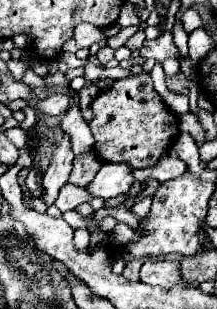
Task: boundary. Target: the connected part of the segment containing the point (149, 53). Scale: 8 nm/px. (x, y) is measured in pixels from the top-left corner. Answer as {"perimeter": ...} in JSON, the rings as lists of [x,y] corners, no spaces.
{"perimeter":[[[162,32],[158,38],[154,40],[146,40],[140,48],[140,56],[142,58],[154,58],[156,62],[164,62],[168,58],[174,58],[178,60],[180,58],[180,52],[172,40],[172,34],[170,32]]]}

